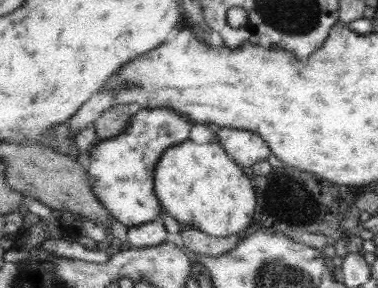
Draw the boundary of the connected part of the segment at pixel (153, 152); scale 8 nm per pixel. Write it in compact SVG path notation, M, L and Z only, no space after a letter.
M167 107L137 110L131 126L120 136L101 140L86 162L94 192L111 212L111 215L126 228L139 227L160 220L164 212L155 189L155 174L158 162L169 148L179 146L191 138L195 121Z

